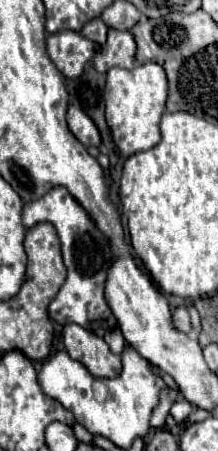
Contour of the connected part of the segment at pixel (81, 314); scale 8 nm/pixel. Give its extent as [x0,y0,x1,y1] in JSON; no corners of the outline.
[23,187,117,331]

